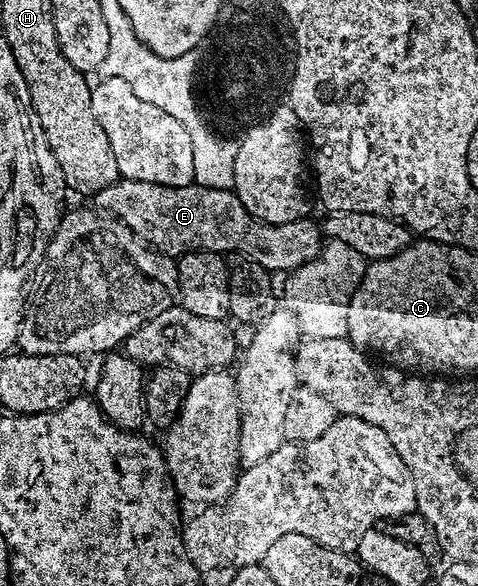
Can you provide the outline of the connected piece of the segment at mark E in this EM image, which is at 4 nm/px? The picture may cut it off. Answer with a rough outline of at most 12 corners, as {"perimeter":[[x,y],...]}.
{"perimeter":[[120,178],[92,197],[163,254],[319,259],[310,218],[257,220],[231,189]]}

